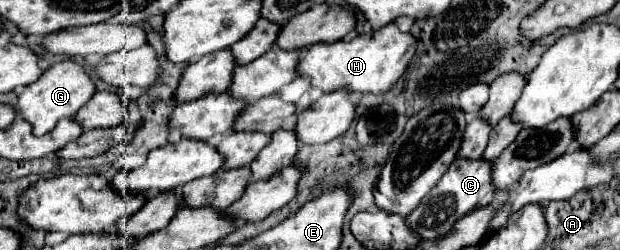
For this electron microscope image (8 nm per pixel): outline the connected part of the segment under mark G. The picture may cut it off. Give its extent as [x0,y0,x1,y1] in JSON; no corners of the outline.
[16,61,96,135]

